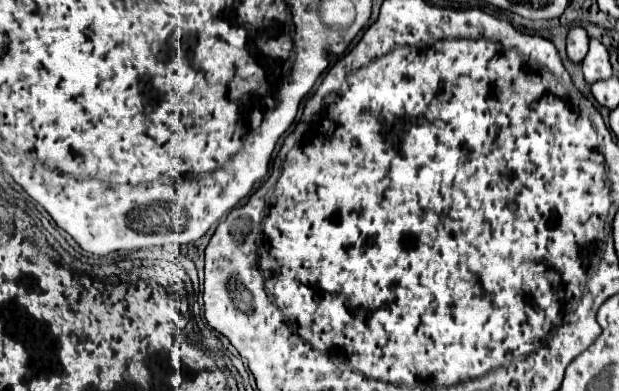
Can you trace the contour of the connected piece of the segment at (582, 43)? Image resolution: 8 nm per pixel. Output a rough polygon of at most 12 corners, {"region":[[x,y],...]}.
{"region":[[572,26],[566,50],[572,62],[582,62],[588,52],[588,34]]}

